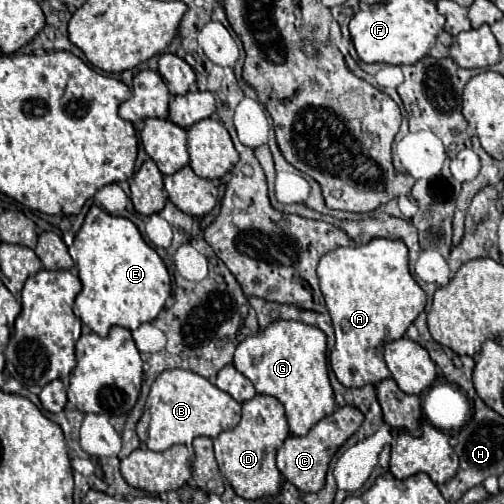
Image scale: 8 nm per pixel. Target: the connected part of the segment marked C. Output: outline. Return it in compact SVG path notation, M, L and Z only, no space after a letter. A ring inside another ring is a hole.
M346 405L346 407L338 407L332 415L318 421L304 437L290 435L284 441L284 445L278 449L278 455L276 455L276 465L278 465L280 473L286 477L286 481L296 485L302 493L320 491L326 483L326 471L328 471L332 455L340 449L340 445L352 433L356 433L356 429L360 425L362 425L362 413L356 407Z

